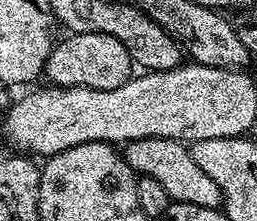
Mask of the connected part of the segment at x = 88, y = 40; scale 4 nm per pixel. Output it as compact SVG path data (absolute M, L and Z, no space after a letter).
M69 33L54 44L45 64L44 80L59 89L98 89L115 91L134 76L135 66L127 47L106 33Z

